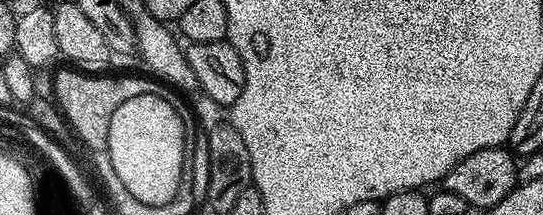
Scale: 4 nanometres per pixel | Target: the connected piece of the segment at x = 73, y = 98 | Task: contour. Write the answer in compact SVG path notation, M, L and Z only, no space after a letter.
M66 68L54 78L54 94L56 105L66 120L75 139L82 141L90 150L100 156L106 154L108 148L108 128L112 120L112 112L124 104L124 100L132 100L132 96L155 94L161 98L170 98L171 87L155 80L146 78L97 78L97 73L83 72L78 68Z

